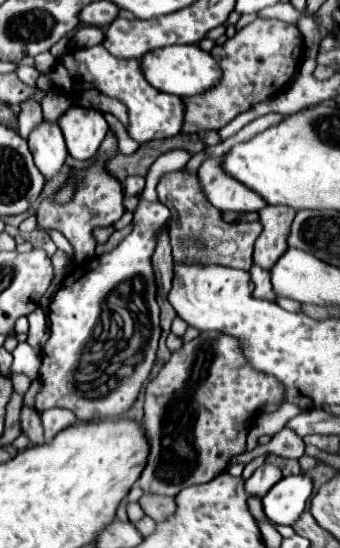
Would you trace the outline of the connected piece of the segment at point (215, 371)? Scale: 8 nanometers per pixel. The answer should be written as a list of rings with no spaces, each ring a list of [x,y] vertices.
[[[214,331],[200,333],[194,341],[184,343],[180,351],[172,353],[170,361],[162,367],[158,377],[146,387],[144,427],[150,453],[138,485],[146,493],[176,495],[178,489],[214,479],[234,457],[234,425],[250,425],[256,417],[256,409],[276,399],[282,399],[282,385],[274,377],[254,371],[242,357],[240,345],[234,337],[226,337]]]

